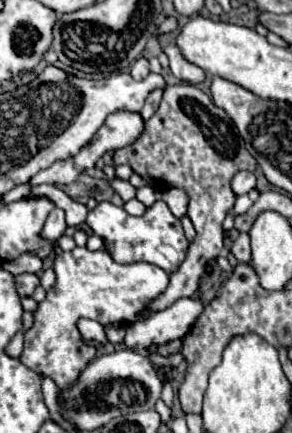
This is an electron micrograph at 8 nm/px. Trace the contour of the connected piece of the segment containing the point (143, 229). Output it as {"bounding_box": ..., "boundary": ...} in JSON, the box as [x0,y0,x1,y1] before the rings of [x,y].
{"bounding_box":[85,201,189,271],"boundary":[[[101,201],[93,211],[89,211],[85,221],[91,231],[105,241],[107,253],[117,263],[153,263],[165,271],[177,271],[187,255],[189,241],[185,239],[181,221],[169,211],[165,201],[155,201],[143,215],[133,217],[123,207],[115,207],[109,201]]]}

